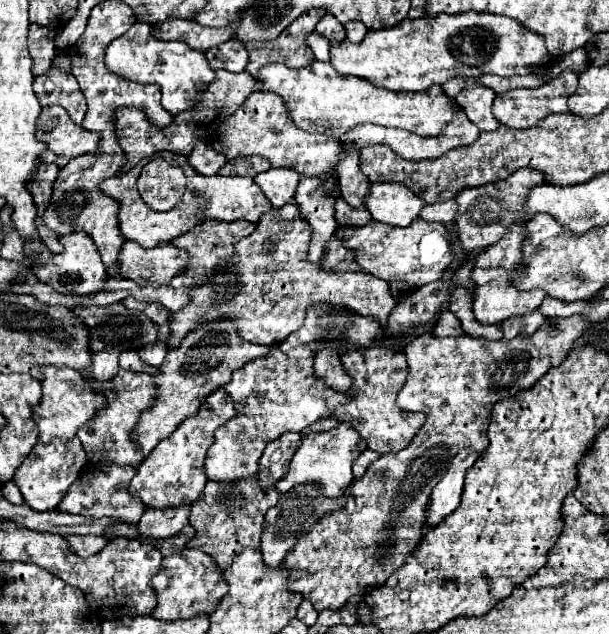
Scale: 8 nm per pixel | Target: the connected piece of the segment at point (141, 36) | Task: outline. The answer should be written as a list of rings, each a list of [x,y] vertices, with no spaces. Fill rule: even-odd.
[[[137,21],[123,37],[115,39],[107,47],[105,61],[115,75],[127,77],[131,81],[157,83],[163,93],[163,107],[173,115],[191,109],[191,105],[199,99],[199,93],[203,93],[205,85],[209,85],[215,77],[215,71],[209,67],[203,51],[193,51],[183,41],[159,41],[141,21]]]

